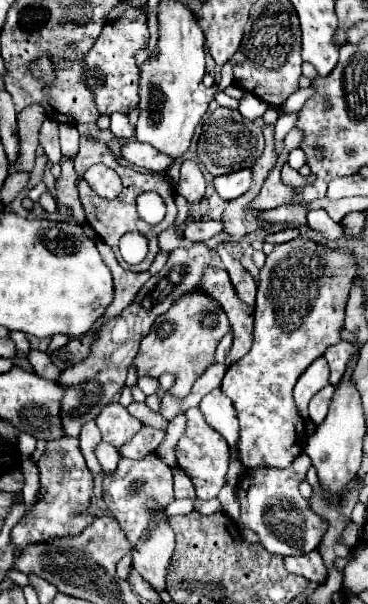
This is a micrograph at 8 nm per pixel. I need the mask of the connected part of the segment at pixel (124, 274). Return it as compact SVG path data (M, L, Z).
M101 240L97 242L97 248L99 248L99 252L101 252L103 262L109 266L109 270L111 270L111 274L113 274L113 284L115 284L115 298L113 298L111 306L105 310L105 314L103 314L103 318L101 318L101 326L105 326L107 320L119 316L119 314L133 302L133 298L137 296L139 288L149 280L151 274L149 274L149 272L139 272L139 274L135 274L135 272L123 270L123 268L119 266L119 262L115 260L113 250L111 250L105 242L101 242Z

